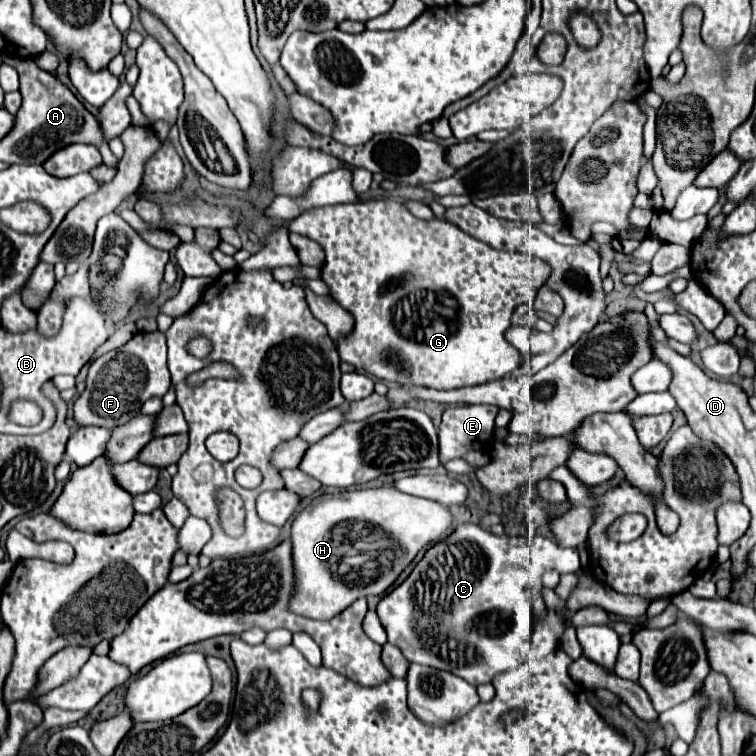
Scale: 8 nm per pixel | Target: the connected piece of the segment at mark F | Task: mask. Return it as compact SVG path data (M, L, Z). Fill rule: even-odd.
M162 331L154 333L136 333L126 345L102 355L96 359L86 377L84 393L74 401L74 421L82 425L100 425L100 427L118 427L128 423L132 417L140 415L140 407L146 399L164 393L170 387L170 373L166 365L166 337Z

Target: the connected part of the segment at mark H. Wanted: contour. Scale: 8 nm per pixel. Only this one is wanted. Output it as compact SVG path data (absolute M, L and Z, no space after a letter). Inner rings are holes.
M390 485L354 489L308 505L292 521L296 593L290 609L298 615L326 621L358 597L382 595L426 543L442 541L454 527L454 519L444 505L406 495ZM360 553L372 555L380 565L352 567L344 561L348 555Z

